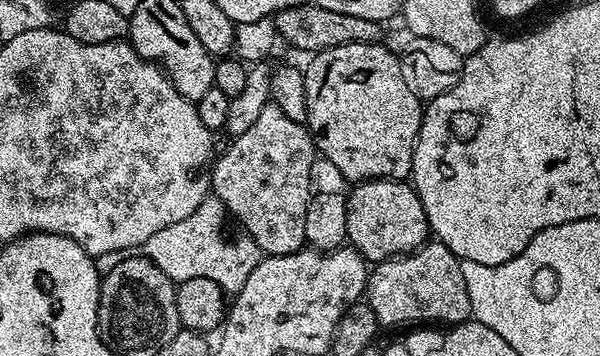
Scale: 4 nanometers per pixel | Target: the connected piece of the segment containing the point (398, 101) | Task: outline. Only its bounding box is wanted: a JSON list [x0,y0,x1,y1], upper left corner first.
[304,43,424,185]

